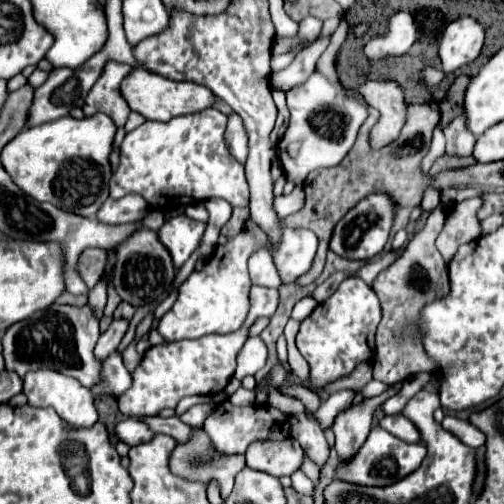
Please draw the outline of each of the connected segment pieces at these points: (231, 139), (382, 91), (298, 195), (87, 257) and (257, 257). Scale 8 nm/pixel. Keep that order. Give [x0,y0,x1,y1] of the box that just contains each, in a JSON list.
[[224,113,248,163],[358,81,406,149],[274,187,304,219],[78,249,106,289],[248,251,282,287]]

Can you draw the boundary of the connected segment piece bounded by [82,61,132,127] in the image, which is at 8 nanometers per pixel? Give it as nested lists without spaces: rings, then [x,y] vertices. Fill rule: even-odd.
[[[106,63],[102,77],[94,83],[94,87],[90,89],[90,95],[84,101],[84,115],[92,117],[98,111],[106,113],[116,127],[124,127],[130,109],[126,107],[126,101],[122,99],[122,95],[118,95],[118,87],[122,83],[122,79],[130,73],[130,65],[122,65],[122,63]]]

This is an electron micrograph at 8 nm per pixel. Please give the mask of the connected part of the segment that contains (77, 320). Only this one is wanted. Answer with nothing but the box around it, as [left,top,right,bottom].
[2,303,100,387]

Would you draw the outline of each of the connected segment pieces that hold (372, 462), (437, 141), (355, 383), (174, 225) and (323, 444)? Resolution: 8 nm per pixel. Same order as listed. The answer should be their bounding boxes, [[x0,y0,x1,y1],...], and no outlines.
[[338,427,426,487],[420,129,444,175],[328,363,373,393],[156,215,204,267],[290,411,330,469]]

